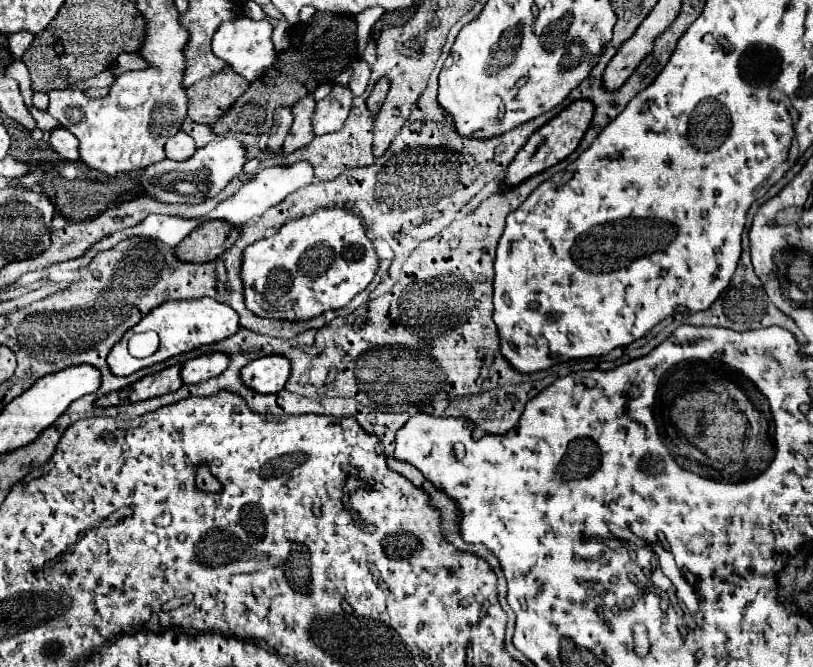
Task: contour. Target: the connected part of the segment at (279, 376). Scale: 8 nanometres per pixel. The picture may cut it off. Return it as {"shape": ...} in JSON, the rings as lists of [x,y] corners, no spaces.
{"shape":[[[264,356],[240,370],[244,386],[258,394],[276,394],[284,388],[290,374],[290,360],[284,356]]]}

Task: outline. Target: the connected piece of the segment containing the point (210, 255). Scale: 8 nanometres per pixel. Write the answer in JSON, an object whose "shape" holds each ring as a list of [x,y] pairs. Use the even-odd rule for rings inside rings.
{"shape":[[[220,220],[200,224],[186,240],[174,248],[174,256],[184,262],[204,264],[222,256],[238,238],[238,228]]]}

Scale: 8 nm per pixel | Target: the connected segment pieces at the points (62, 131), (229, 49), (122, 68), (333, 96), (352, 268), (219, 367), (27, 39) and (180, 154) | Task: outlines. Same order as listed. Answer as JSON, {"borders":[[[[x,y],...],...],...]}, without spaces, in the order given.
{"borders":[[[[56,128],[52,134],[50,134],[50,144],[52,148],[66,160],[70,162],[78,162],[80,160],[80,154],[78,154],[78,146],[80,142],[76,140],[76,136],[72,136],[72,132],[68,132],[66,128]]],[[[240,16],[230,22],[220,24],[220,28],[216,30],[216,34],[212,38],[212,52],[220,60],[228,62],[228,66],[234,72],[244,76],[248,82],[254,82],[276,60],[276,52],[274,52],[274,44],[270,40],[270,34],[272,34],[272,26],[266,20],[256,22],[256,20],[250,20],[248,16]]],[[[120,54],[112,66],[112,72],[114,76],[120,76],[122,72],[128,72],[128,70],[140,70],[148,66],[146,60],[142,60],[140,54]]],[[[334,86],[332,92],[314,108],[312,130],[316,136],[336,132],[344,126],[352,106],[352,92],[344,86]]],[[[328,208],[328,210],[316,210],[314,214],[310,216],[302,216],[302,218],[296,218],[288,224],[284,224],[274,236],[270,238],[264,238],[264,240],[258,240],[254,244],[250,244],[248,248],[244,248],[242,252],[242,266],[240,266],[240,280],[242,280],[242,286],[244,286],[244,304],[246,308],[256,314],[256,316],[268,316],[268,318],[274,318],[274,320],[290,320],[290,322],[296,322],[296,320],[310,320],[310,318],[316,318],[328,310],[338,310],[338,308],[344,308],[358,292],[362,292],[374,278],[378,270],[378,256],[376,256],[376,250],[372,246],[372,240],[366,238],[366,232],[360,224],[360,218],[352,212],[352,210],[346,210],[346,208]]],[[[220,352],[192,358],[192,360],[182,364],[182,370],[180,370],[182,384],[192,386],[192,384],[200,384],[200,382],[210,380],[210,378],[216,378],[218,374],[222,374],[226,370],[228,362],[230,362],[230,358],[226,354],[220,354]]],[[[22,30],[22,32],[10,34],[8,40],[10,40],[10,52],[12,52],[16,58],[20,58],[20,56],[30,48],[30,44],[32,44],[32,40],[34,40],[34,34]]],[[[180,130],[178,134],[166,140],[164,148],[166,148],[166,158],[182,162],[182,160],[188,160],[196,152],[196,142],[192,140],[192,136]]]]}

